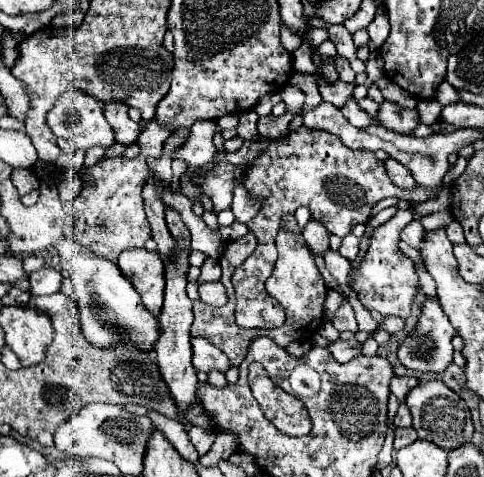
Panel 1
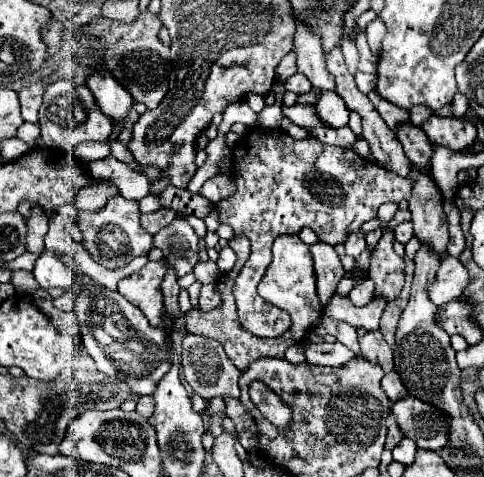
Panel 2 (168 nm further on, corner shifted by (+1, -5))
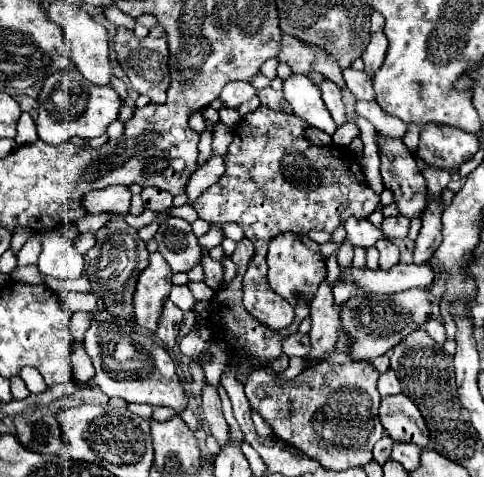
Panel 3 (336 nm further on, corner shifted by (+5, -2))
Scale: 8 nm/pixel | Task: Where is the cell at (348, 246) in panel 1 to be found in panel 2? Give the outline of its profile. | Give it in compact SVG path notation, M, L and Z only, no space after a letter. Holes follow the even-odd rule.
M358 229L358 231L352 231L344 243L346 247L346 253L352 255L352 257L358 257L364 249L366 249L366 239L364 239L364 233Z

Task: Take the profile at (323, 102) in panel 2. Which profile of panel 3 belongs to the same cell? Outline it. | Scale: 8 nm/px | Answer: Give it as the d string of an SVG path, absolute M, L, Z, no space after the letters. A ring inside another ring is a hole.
M292 74L284 82L284 98L292 106L292 112L306 120L310 126L324 130L326 134L334 134L336 122L330 112L324 108L318 86L306 74Z

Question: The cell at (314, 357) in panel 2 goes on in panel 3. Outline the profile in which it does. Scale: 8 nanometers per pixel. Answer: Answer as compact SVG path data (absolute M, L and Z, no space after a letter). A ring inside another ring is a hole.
M292 334L284 340L284 354L288 354L290 358L292 356L308 356L308 348L312 348L310 340L308 340L308 334Z

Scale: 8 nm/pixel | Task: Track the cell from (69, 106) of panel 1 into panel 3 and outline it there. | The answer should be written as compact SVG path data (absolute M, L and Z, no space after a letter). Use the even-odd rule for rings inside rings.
M72 68L48 76L38 96L38 120L36 130L40 140L48 144L64 144L68 138L96 138L102 136L110 122L118 118L120 98L112 86L96 86L82 78L82 74Z

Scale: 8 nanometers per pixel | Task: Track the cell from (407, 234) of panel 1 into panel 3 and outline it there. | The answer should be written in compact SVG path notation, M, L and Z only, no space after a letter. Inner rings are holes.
M394 216L394 218L384 218L384 224L382 224L382 230L388 238L404 238L406 232L408 232L408 226L410 226L410 220L404 218L404 216Z

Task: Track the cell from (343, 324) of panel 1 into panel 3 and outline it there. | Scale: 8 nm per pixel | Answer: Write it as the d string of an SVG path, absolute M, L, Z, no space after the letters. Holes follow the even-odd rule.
M348 240L342 242L342 248L338 252L338 266L340 266L340 270L352 268L352 246L348 244Z

